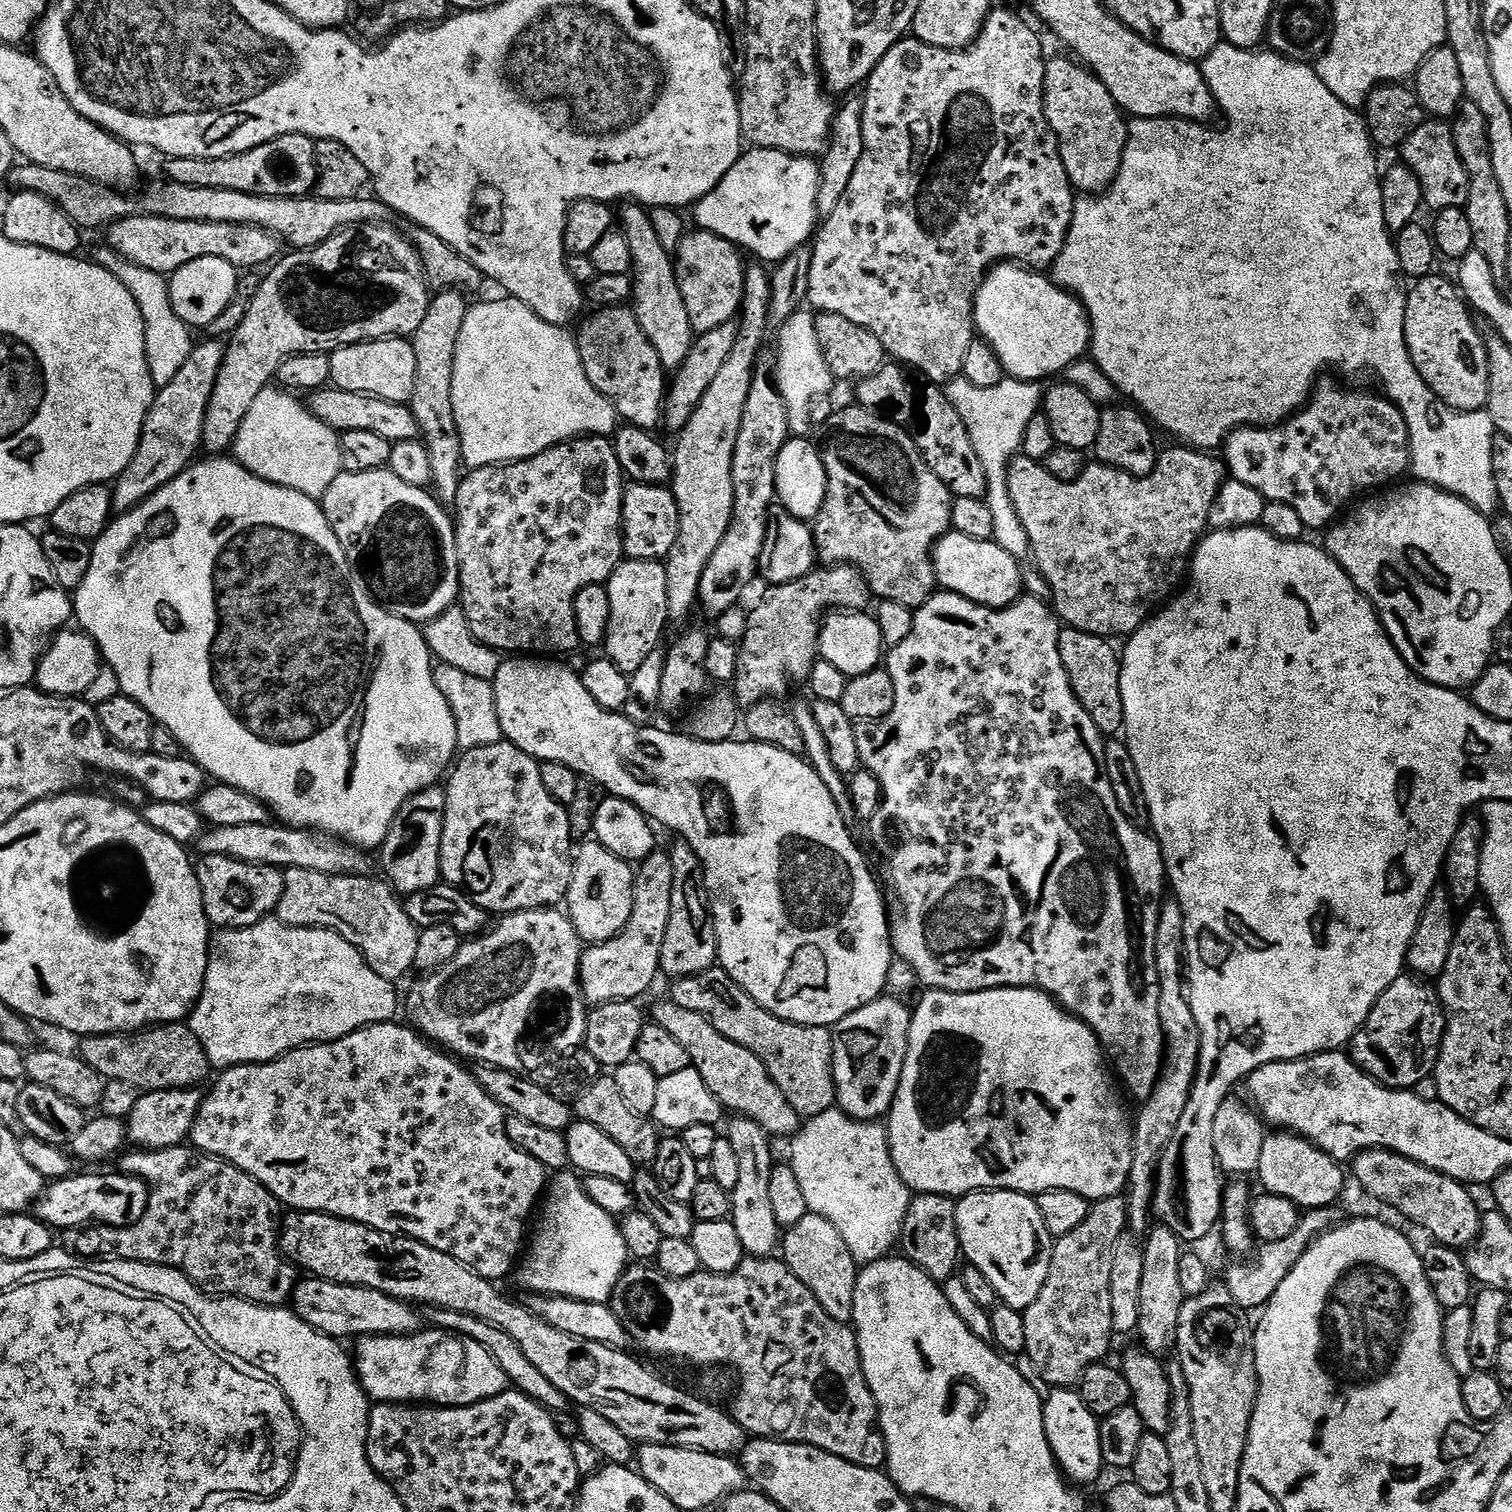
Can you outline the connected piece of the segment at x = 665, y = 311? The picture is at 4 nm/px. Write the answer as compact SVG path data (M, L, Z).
M624 202L618 208L618 228L624 233L626 243L629 247L629 256L632 259L632 299L630 307L636 313L638 326L642 326L642 334L650 338L650 346L658 350L658 358L665 370L675 370L686 362L686 354L690 354L694 333L690 326L690 318L686 314L686 302L682 302L682 290L678 290L678 278L676 277L676 265L673 253L662 246L654 230L654 222L648 217L649 209L643 204L635 202Z

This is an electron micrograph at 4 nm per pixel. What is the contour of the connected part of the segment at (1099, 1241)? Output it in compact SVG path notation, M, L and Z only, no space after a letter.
M1123 1195L1111 1196L1105 1200L1095 1201L1089 1207L1086 1222L1082 1222L1078 1230L1070 1230L1070 1234L1059 1237L1052 1245L1052 1261L1046 1286L1042 1286L1042 1294L1038 1294L1038 1298L1034 1298L1029 1308L1023 1309L1023 1313L1026 1322L1024 1352L1029 1362L1036 1367L1037 1374L1046 1383L1052 1384L1048 1386L1053 1389L1079 1385L1086 1370L1109 1359L1108 1351L1112 1348L1112 1336L1114 1337L1116 1332L1112 1297L1114 1258L1118 1254L1118 1246L1125 1239L1124 1232L1128 1231L1127 1199Z

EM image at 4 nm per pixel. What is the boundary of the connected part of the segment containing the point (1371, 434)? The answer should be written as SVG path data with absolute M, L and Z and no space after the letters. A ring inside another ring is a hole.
M1323 384L1313 391L1308 403L1283 424L1275 424L1272 428L1239 428L1228 436L1222 448L1222 459L1231 479L1254 486L1254 490L1269 502L1294 506L1308 530L1327 529L1355 496L1387 489L1391 480L1398 479L1412 466L1412 442L1406 418L1402 418L1391 400L1375 391L1351 392L1336 384Z

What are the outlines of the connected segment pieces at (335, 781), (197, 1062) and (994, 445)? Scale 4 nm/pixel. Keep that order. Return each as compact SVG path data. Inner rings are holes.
M201 459L199 462L185 468L182 474L178 474L178 478L174 478L169 484L162 486L154 494L150 494L150 498L146 498L137 508L119 513L109 524L108 529L94 541L92 544L92 557L90 558L90 570L86 570L86 578L82 578L79 588L75 589L74 592L75 623L81 624L79 627L87 635L91 636L92 641L100 649L103 663L112 668L120 683L121 693L137 700L152 715L152 719L156 721L159 727L170 730L170 734L174 734L174 738L178 738L181 749L191 759L195 760L213 781L229 784L254 798L258 798L262 803L268 805L269 809L274 813L275 819L283 822L287 827L311 830L329 838L343 840L345 844L361 850L379 849L383 845L386 834L390 830L390 826L394 822L400 807L411 796L417 796L420 792L425 792L428 788L439 785L445 779L449 769L453 767L454 761L458 756L456 719L446 702L446 698L442 698L442 692L438 690L438 686L434 682L434 657L429 651L426 641L424 641L424 633L412 621L398 618L387 608L376 603L372 593L362 583L361 577L357 575L352 563L346 558L346 550L342 550L342 542L338 542L338 538L326 518L323 507L313 497L302 494L293 488L283 488L277 484L266 482L262 478L258 478L254 473L249 472L247 468L243 468L235 459L204 459L208 460L202 461L203 459Z
M184 1022L152 1026L147 1030L137 1030L135 1032L111 1032L110 1034L86 1036L79 1043L78 1055L86 1062L86 1066L94 1066L94 1070L98 1070L98 1074L104 1077L105 1081L130 1082L130 1086L140 1089L141 1093L170 1090L171 1088L199 1089L201 1087L200 1083L208 1075L213 1075L214 1072L202 1042L198 1042L196 1035Z
M957 378L947 384L946 391L954 410L962 414L962 422L966 422L970 442L974 442L974 450L978 450L982 470L986 470L986 499L994 514L996 544L1002 546L1006 554L1016 557L1021 562L1027 561L1032 547L1030 538L1012 505L1011 494L1008 493L1008 467L1020 452L1022 434L1026 434L1026 425L1030 423L1030 418L1037 416L1038 409L1043 407L1045 387L1038 382L1005 382L998 386L974 386L974 382Z

